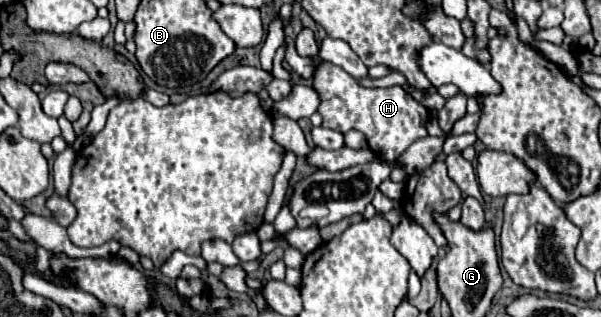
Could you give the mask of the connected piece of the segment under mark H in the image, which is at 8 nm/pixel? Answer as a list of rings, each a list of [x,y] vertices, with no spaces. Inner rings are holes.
[[[323,62],[315,70],[313,88],[319,92],[321,98],[319,114],[323,116],[323,126],[337,132],[363,132],[371,150],[375,150],[375,154],[385,160],[397,160],[411,142],[427,136],[425,124],[429,120],[429,110],[417,104],[401,86],[363,88],[343,68],[331,62]]]

